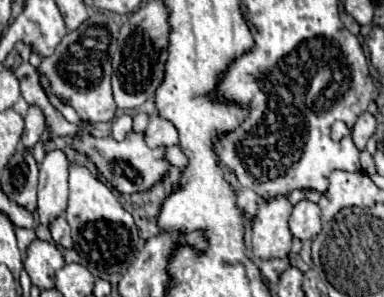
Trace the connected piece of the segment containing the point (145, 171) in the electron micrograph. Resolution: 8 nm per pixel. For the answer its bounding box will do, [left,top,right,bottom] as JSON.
[74,131,170,193]

